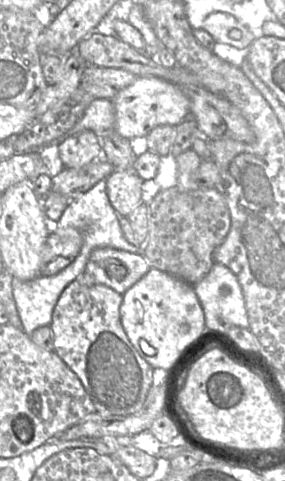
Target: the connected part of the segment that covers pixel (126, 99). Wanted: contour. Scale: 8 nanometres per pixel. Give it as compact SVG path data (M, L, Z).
M137 77L111 100L115 109L114 130L126 139L146 137L160 125L177 126L190 115L190 100L178 85L157 77Z

